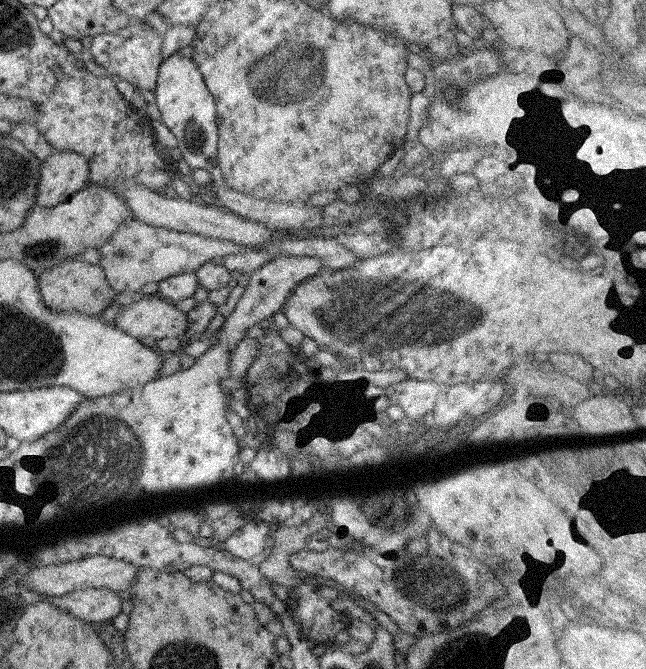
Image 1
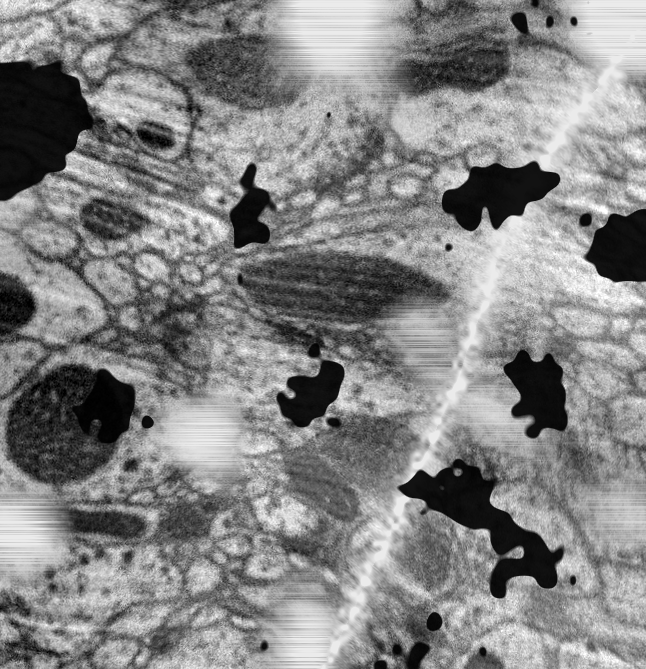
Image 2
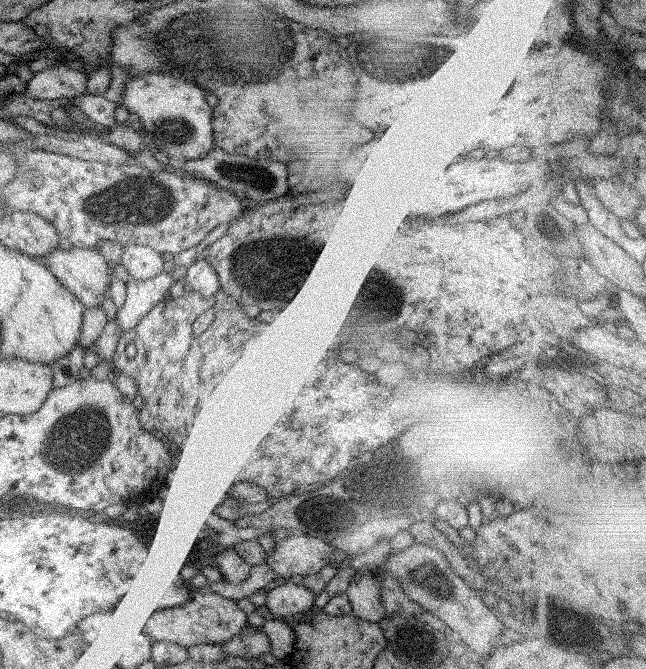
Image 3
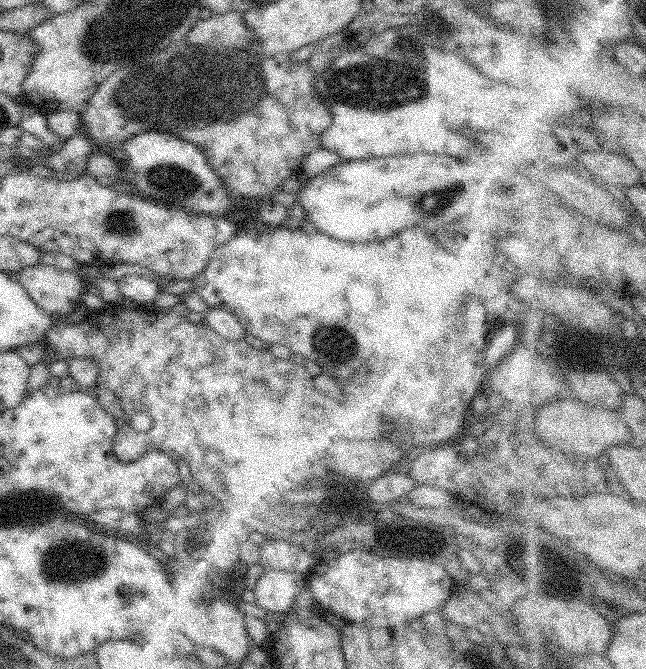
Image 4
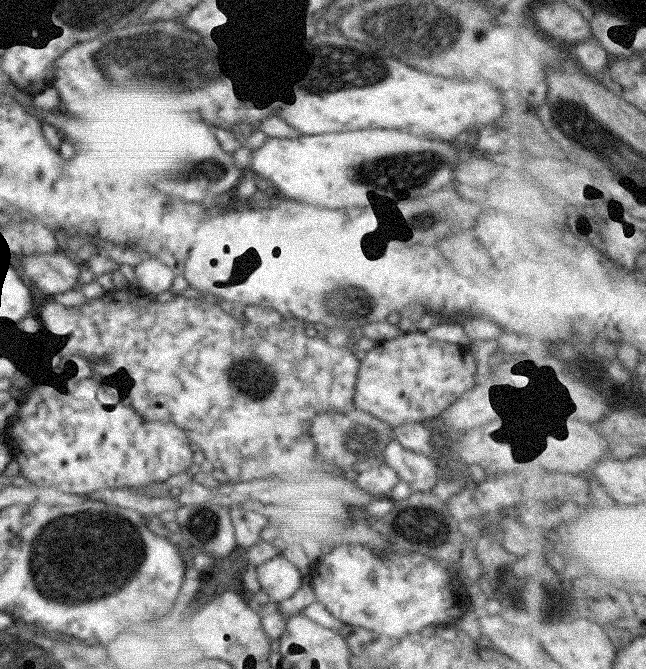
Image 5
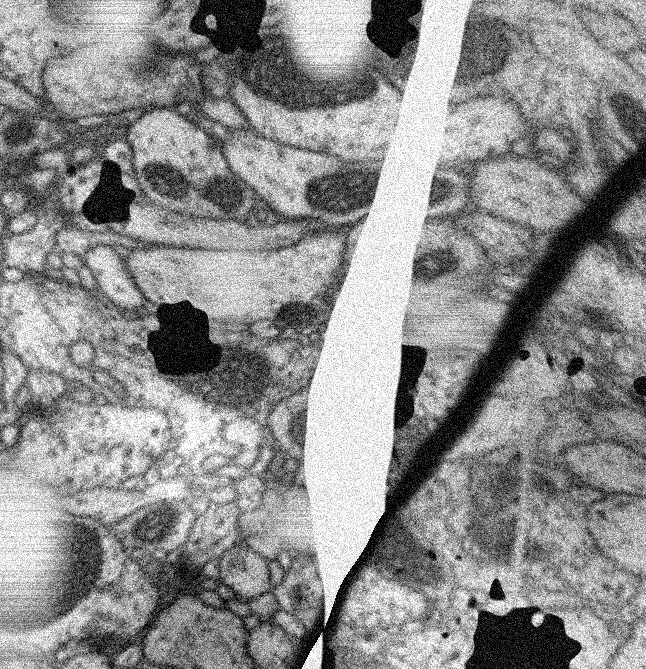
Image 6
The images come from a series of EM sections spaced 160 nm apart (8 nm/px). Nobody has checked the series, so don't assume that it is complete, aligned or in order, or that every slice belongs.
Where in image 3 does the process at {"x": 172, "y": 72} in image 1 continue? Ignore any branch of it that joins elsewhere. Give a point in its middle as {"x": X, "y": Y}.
{"x": 178, "y": 120}

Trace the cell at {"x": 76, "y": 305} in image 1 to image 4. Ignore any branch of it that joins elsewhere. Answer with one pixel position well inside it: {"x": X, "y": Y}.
{"x": 6, "y": 254}

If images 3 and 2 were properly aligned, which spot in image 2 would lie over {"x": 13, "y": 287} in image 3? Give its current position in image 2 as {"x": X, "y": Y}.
{"x": 18, "y": 275}

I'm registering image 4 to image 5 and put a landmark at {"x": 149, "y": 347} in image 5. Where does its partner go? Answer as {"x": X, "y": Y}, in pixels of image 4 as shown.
{"x": 127, "y": 365}

